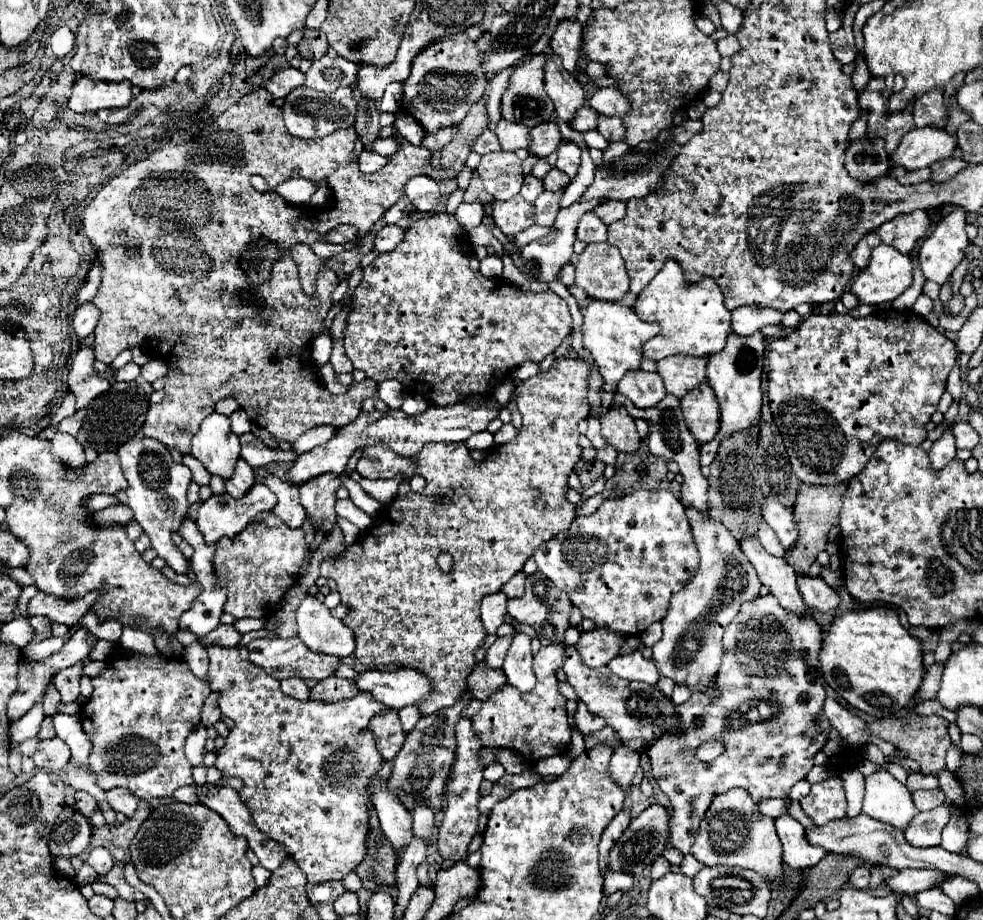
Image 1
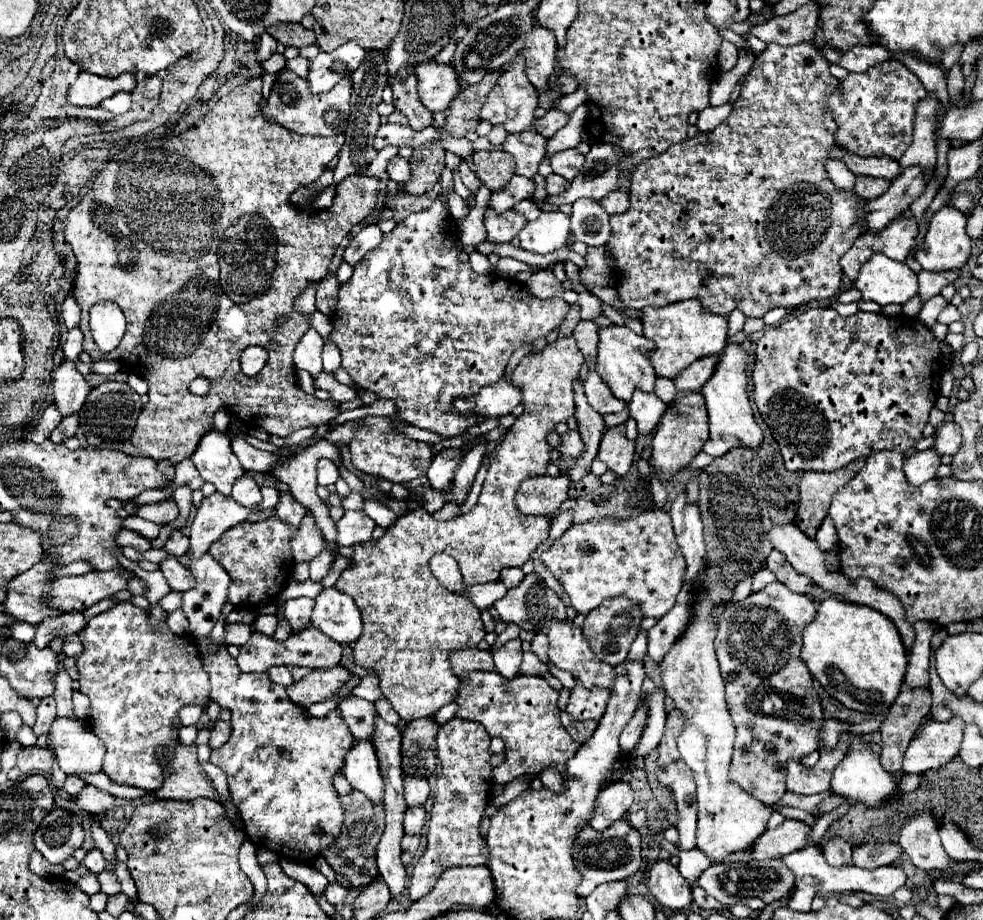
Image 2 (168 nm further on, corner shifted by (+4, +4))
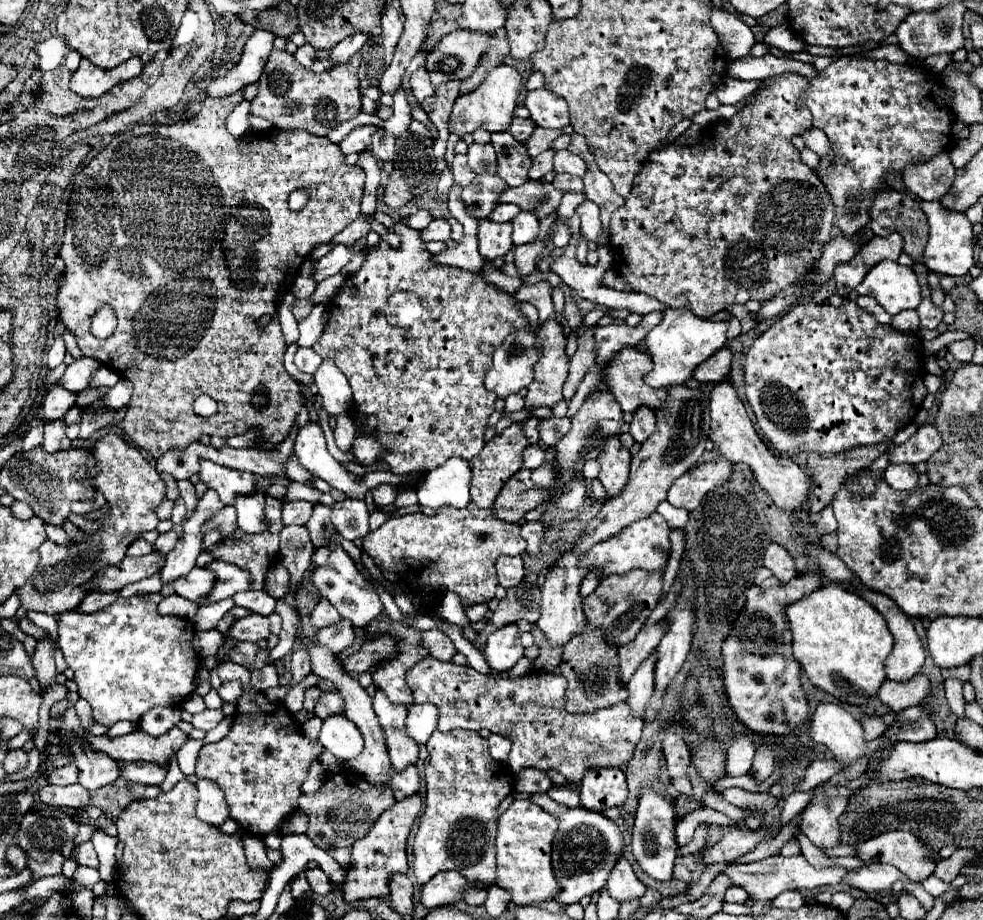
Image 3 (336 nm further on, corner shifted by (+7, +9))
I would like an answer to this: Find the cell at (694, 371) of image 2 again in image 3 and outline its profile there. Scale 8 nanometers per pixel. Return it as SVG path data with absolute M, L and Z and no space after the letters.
M723 347L715 355L711 355L705 363L701 363L701 367L697 367L695 379L697 381L705 381L705 383L719 383L719 381L729 379L731 361L733 361L731 349Z

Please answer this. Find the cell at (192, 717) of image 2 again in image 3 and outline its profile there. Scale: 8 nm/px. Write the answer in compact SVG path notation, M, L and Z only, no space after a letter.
M153 707L151 711L147 711L141 721L139 721L139 729L159 737L165 731L169 731L171 727L175 727L181 721L181 709L175 707Z

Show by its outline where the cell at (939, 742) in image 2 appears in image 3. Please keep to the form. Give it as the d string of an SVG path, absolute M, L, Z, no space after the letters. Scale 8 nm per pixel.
M947 677L945 679L945 697L947 697L947 703L951 707L951 711L957 715L957 717L965 717L965 703L963 703L963 681L957 679L957 677Z

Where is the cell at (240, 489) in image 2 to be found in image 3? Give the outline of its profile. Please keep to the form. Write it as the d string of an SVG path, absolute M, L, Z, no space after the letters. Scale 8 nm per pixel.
M245 495L237 499L235 503L237 509L237 525L245 533L261 533L265 527L269 527L265 519L265 495Z

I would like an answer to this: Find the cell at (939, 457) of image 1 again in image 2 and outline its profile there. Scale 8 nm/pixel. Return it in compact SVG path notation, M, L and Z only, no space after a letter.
M934 448L912 454L904 464L904 474L910 484L924 484L932 480L942 464L940 454Z

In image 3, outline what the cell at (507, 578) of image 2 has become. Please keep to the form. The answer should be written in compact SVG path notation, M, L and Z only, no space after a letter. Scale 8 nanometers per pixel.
M519 555L517 557L499 557L495 567L497 567L501 587L509 589L509 587L515 587L515 585L521 583L521 579L523 579L523 575L521 575L523 561L521 561Z

